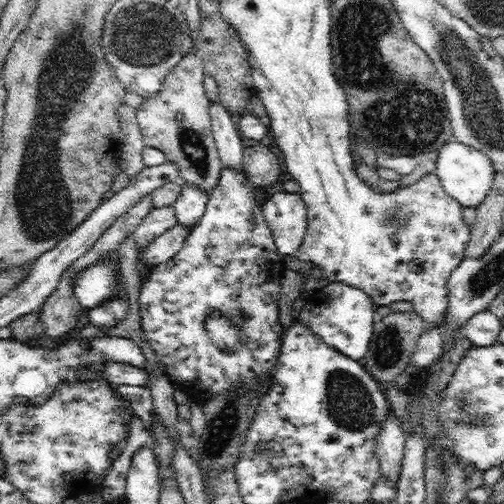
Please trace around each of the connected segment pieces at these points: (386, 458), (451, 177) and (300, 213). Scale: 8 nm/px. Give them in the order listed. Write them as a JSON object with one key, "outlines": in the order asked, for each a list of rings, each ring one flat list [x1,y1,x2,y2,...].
{"outlines":[[[390,412,374,444,381,474,391,480,395,488,400,478,402,454,404,454,404,442,406,442,406,433,403,432,401,424,400,419]],[[450,140,439,148,438,157,435,162,434,172,438,175,442,187,460,202,463,207,477,207,482,204,486,195,492,188,495,177,494,167,488,155,456,140]],[[298,190,277,192,261,209,278,252,283,256,294,255,307,231,307,208,302,195]]]}

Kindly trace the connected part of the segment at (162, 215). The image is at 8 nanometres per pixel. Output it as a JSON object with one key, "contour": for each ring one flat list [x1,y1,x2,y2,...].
{"contour":[[173,206,153,207,140,221,133,232,133,239,140,250,144,250,157,236,177,224,177,216]]}

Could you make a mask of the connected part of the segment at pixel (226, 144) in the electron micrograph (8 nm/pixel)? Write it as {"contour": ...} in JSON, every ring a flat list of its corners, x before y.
{"contour":[[210,102,209,113,211,129,221,164,243,172,242,158,245,148,237,128,237,116,234,116,220,102]]}

